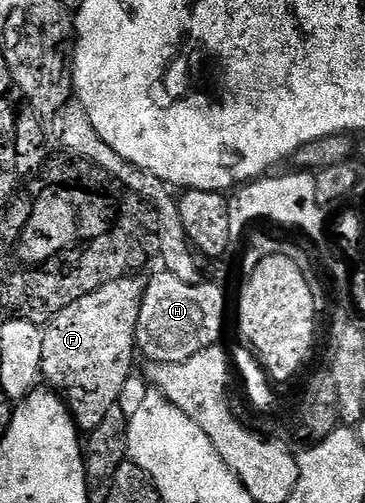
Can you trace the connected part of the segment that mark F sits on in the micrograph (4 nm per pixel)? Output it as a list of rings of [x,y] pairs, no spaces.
[[[119,275],[96,291],[76,299],[42,329],[41,376],[63,398],[75,425],[83,434],[100,427],[104,415],[121,401],[136,357],[136,323],[142,306],[143,278]]]

